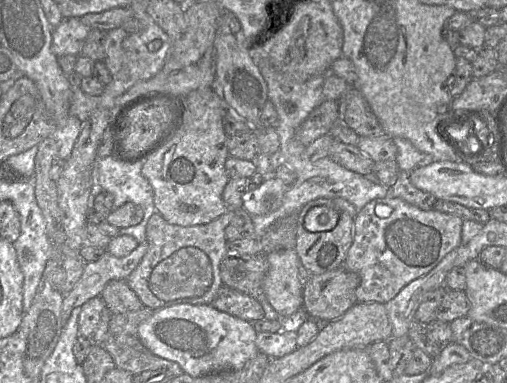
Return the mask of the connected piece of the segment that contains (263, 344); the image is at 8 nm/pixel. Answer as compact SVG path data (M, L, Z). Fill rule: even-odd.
M282 319L283 329L277 333L257 333L256 346L269 358L280 358L292 353L297 347L296 324L292 319Z

